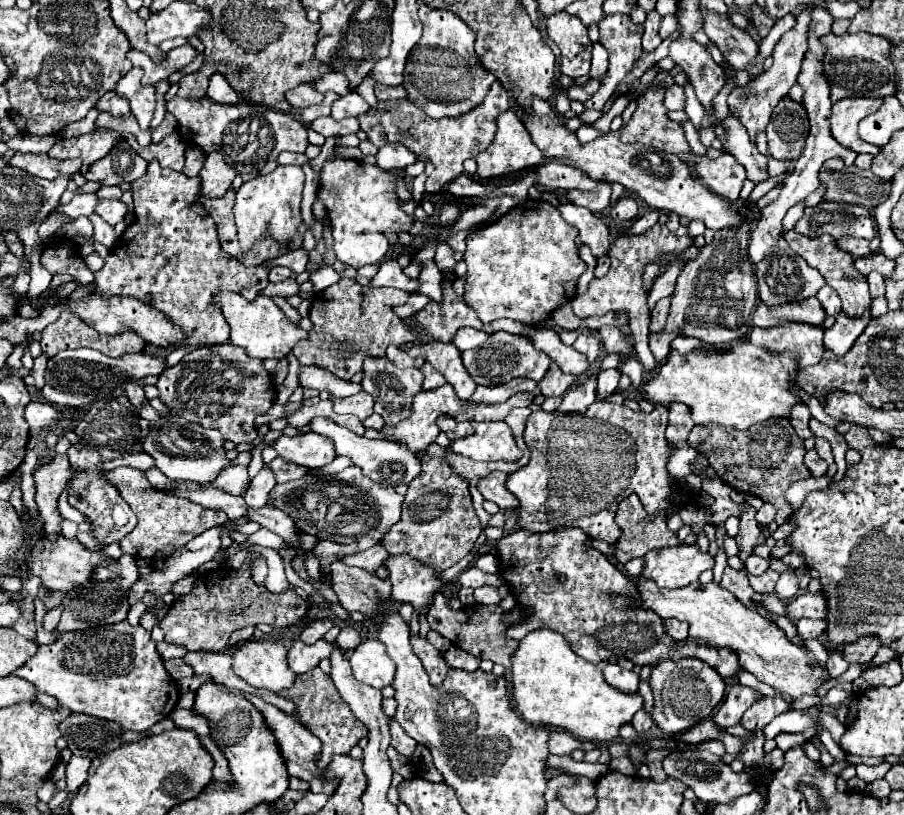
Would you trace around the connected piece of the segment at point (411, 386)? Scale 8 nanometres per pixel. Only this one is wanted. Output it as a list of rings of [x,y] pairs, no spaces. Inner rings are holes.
[[[365,358],[365,366],[363,366],[363,382],[361,388],[373,396],[375,400],[375,412],[381,414],[381,418],[385,420],[385,424],[399,424],[401,420],[407,420],[411,416],[411,404],[415,394],[419,394],[423,388],[423,374],[417,368],[407,368],[401,370],[397,368],[393,362],[389,360],[379,360],[379,358]]]

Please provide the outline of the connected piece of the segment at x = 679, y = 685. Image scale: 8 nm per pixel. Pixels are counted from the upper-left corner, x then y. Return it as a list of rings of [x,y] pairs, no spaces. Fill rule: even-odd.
[[[697,658],[657,662],[651,668],[649,686],[655,696],[653,720],[669,736],[685,732],[693,728],[693,724],[699,724],[701,720],[709,718],[717,704],[723,700],[725,692],[725,680],[719,676],[719,672]]]

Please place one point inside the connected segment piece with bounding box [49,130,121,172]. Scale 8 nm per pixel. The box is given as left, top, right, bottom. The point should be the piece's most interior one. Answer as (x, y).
(92, 147)

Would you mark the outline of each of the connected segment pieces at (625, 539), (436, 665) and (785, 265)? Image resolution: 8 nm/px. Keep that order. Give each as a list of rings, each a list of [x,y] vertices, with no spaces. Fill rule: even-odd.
[[[627,496],[619,504],[615,522],[621,528],[621,538],[615,542],[613,554],[619,564],[645,556],[649,550],[679,544],[677,534],[667,528],[667,516],[653,516],[645,512],[637,496]]]
[[[411,636],[411,646],[413,646],[413,652],[421,658],[427,674],[431,676],[431,684],[439,688],[449,672],[449,664],[445,664],[445,658],[441,656],[441,652],[421,636]]]
[[[805,200],[799,202],[797,206],[793,206],[785,218],[783,218],[783,228],[781,228],[781,240],[777,242],[777,248],[771,248],[765,258],[755,266],[755,276],[757,276],[757,286],[759,286],[759,300],[765,302],[767,306],[771,304],[789,304],[789,302],[799,302],[799,300],[805,300],[805,298],[811,298],[817,294],[817,290],[825,284],[823,276],[805,264],[805,260],[801,256],[797,256],[789,244],[783,240],[783,234],[789,232],[795,222],[803,216],[803,210],[805,210]]]

